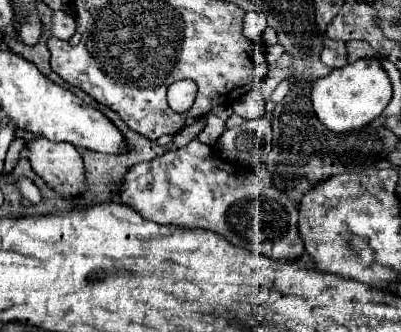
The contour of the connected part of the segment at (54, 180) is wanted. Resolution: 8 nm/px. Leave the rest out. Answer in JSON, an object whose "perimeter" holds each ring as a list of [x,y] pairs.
{"perimeter":[[[35,138],[27,146],[27,158],[35,174],[39,174],[61,198],[71,200],[87,192],[87,184],[83,184],[83,158],[75,146]]]}

